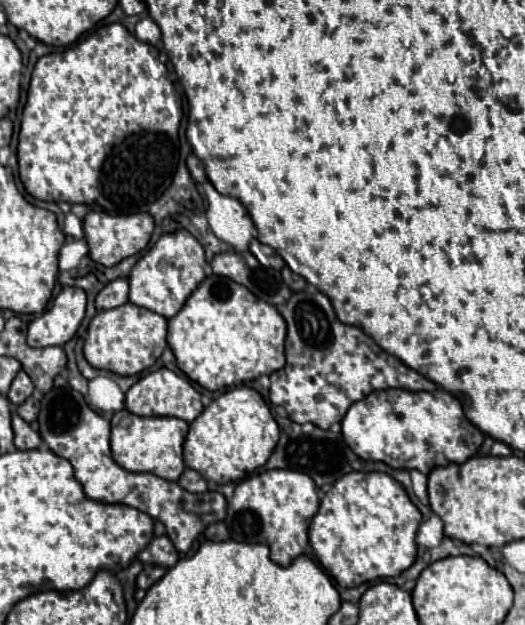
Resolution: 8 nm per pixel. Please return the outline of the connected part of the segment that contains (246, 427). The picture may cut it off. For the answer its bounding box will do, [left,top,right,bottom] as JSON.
[184,386,278,484]

